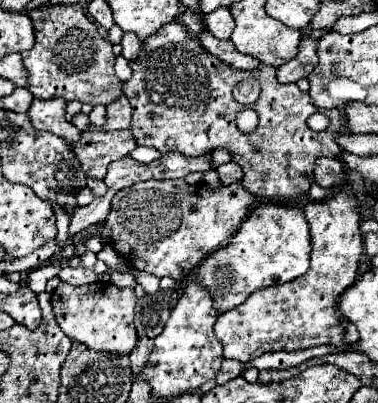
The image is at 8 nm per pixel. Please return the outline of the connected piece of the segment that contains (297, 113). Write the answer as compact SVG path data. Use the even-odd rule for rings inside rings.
M169 22L163 28L159 28L151 36L151 40L145 40L137 60L131 62L131 70L133 70L133 76L131 80L123 82L123 94L129 98L131 108L133 108L133 120L131 120L129 130L133 132L135 142L139 146L157 148L161 154L179 152L183 156L205 156L217 148L225 148L231 152L233 161L241 166L244 172L242 182L245 188L257 198L277 202L277 200L295 200L307 194L313 182L315 160L321 156L337 158L343 152L343 148L335 140L337 134L345 132L345 120L343 116L339 116L337 108L333 110L315 108L315 104L311 104L309 92L301 92L295 84L279 84L275 76L275 68L267 65L261 65L259 76L255 76L255 80L261 84L261 94L257 102L253 102L251 106L239 104L233 98L233 88L241 80L251 78L251 74L231 68L223 64L219 58L205 52L205 48L199 42L193 42L187 36L187 30L183 28L181 22ZM245 108L251 108L259 114L259 124L251 134L243 134L235 124L237 114ZM315 112L323 112L329 118L329 128L321 132L313 132L307 126L307 118Z

